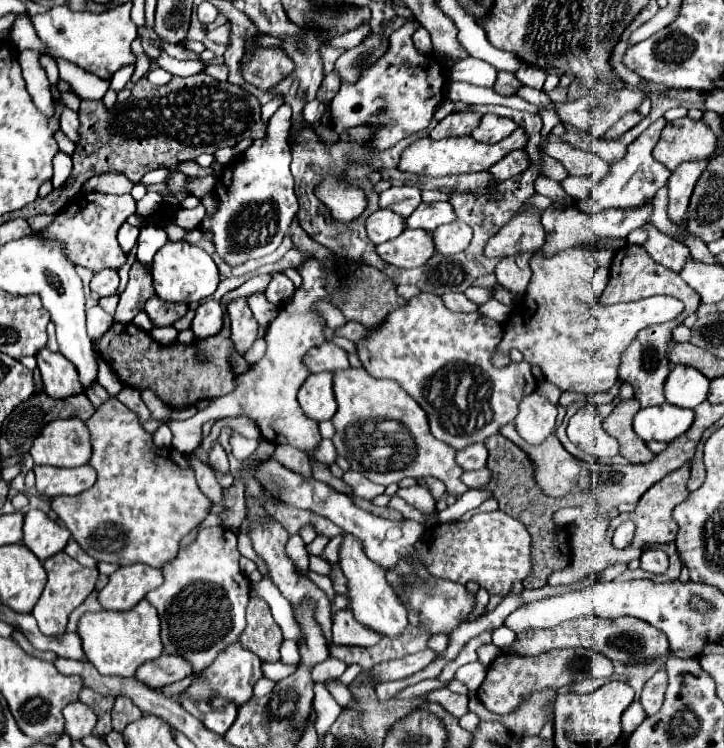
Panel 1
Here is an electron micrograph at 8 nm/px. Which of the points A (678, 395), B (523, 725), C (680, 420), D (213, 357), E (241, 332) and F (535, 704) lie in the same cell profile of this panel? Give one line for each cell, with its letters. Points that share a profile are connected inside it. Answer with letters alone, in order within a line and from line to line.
A
B F
C
D
E

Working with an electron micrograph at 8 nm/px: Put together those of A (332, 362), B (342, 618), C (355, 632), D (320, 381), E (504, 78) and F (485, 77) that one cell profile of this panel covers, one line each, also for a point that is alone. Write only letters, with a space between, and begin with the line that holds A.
A
B C
D
E
F

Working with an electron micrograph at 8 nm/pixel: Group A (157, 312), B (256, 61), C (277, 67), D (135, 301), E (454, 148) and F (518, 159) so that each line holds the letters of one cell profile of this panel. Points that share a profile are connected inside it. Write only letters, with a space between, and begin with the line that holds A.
A
B C
D
E
F

